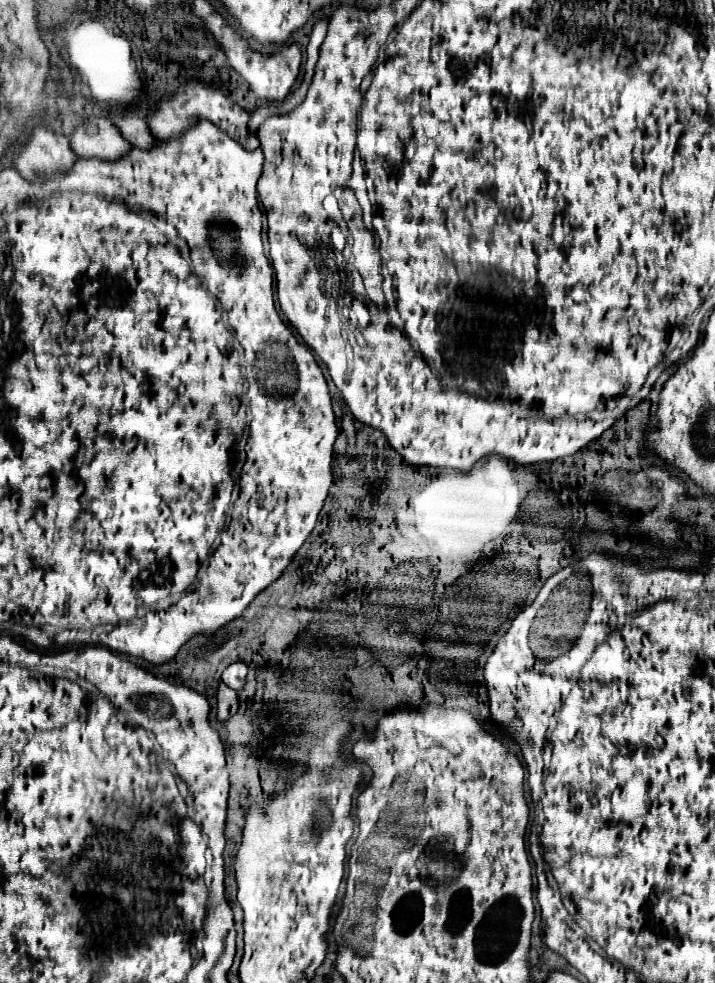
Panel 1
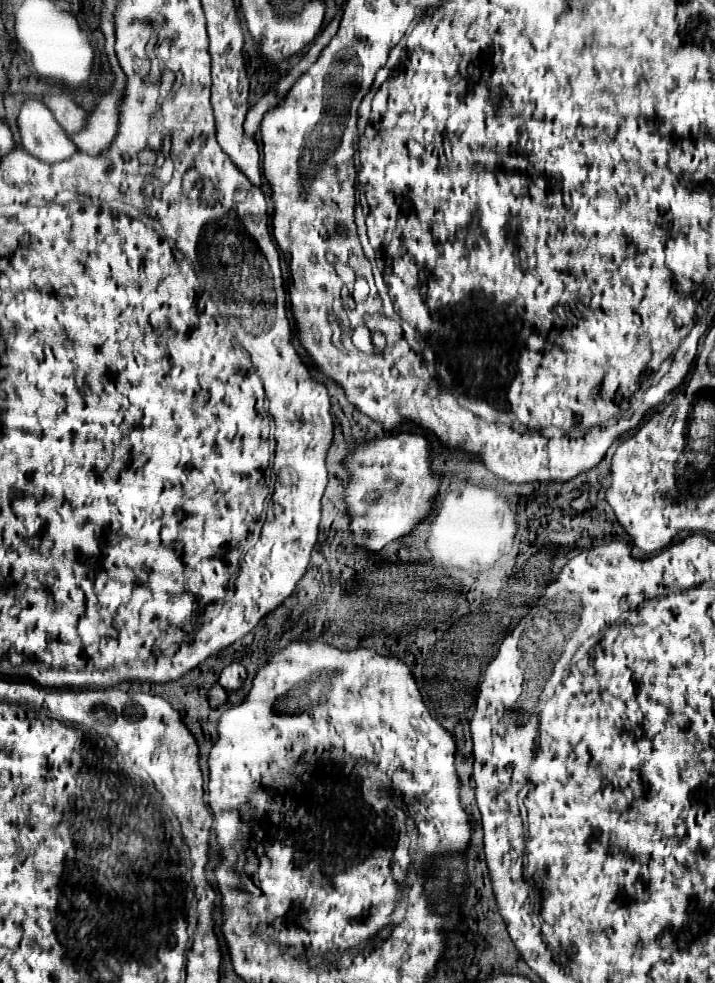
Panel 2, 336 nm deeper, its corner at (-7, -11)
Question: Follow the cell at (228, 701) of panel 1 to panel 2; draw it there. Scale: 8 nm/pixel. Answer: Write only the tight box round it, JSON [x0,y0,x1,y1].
[209,684,227,708]

